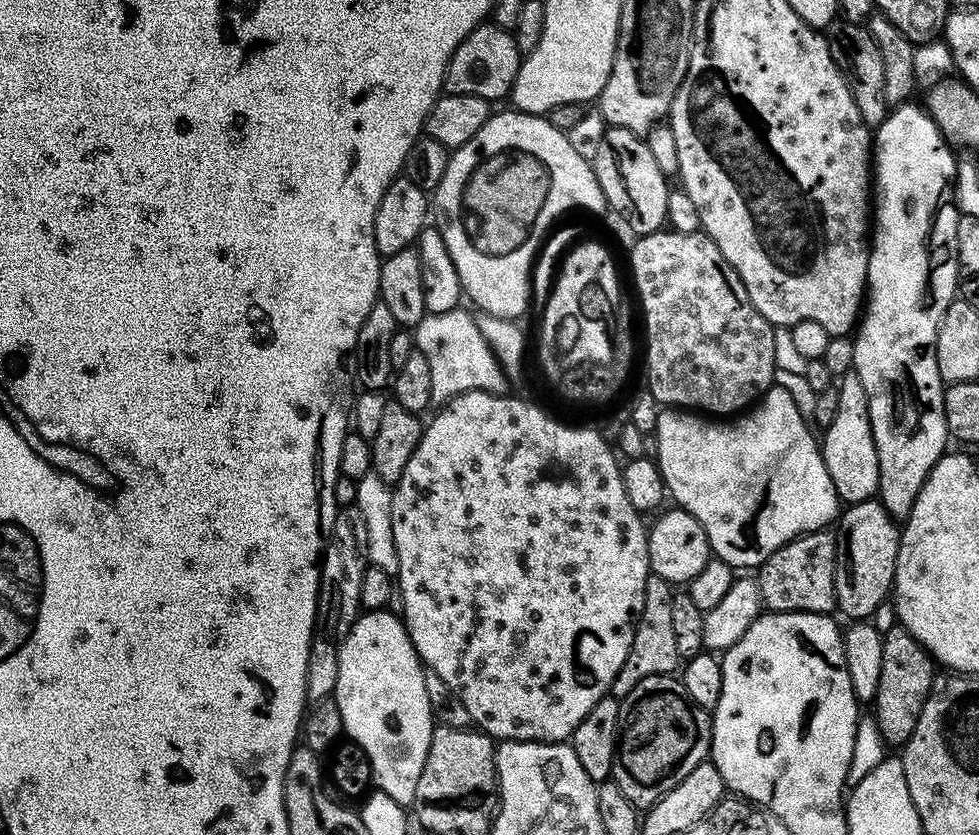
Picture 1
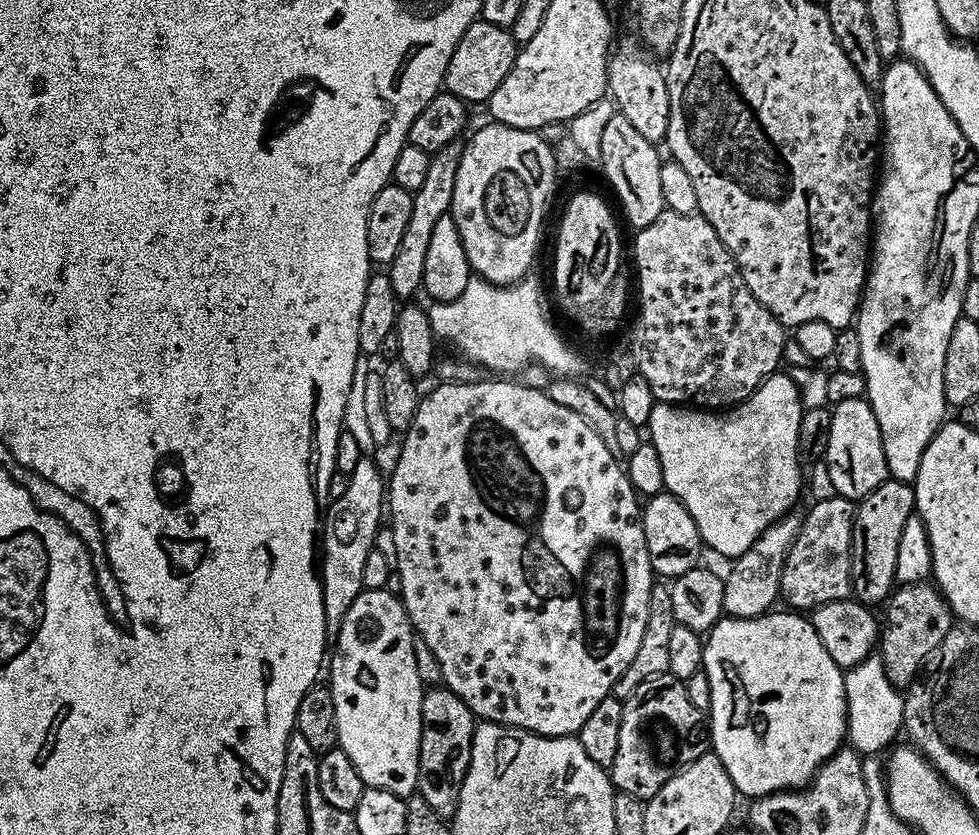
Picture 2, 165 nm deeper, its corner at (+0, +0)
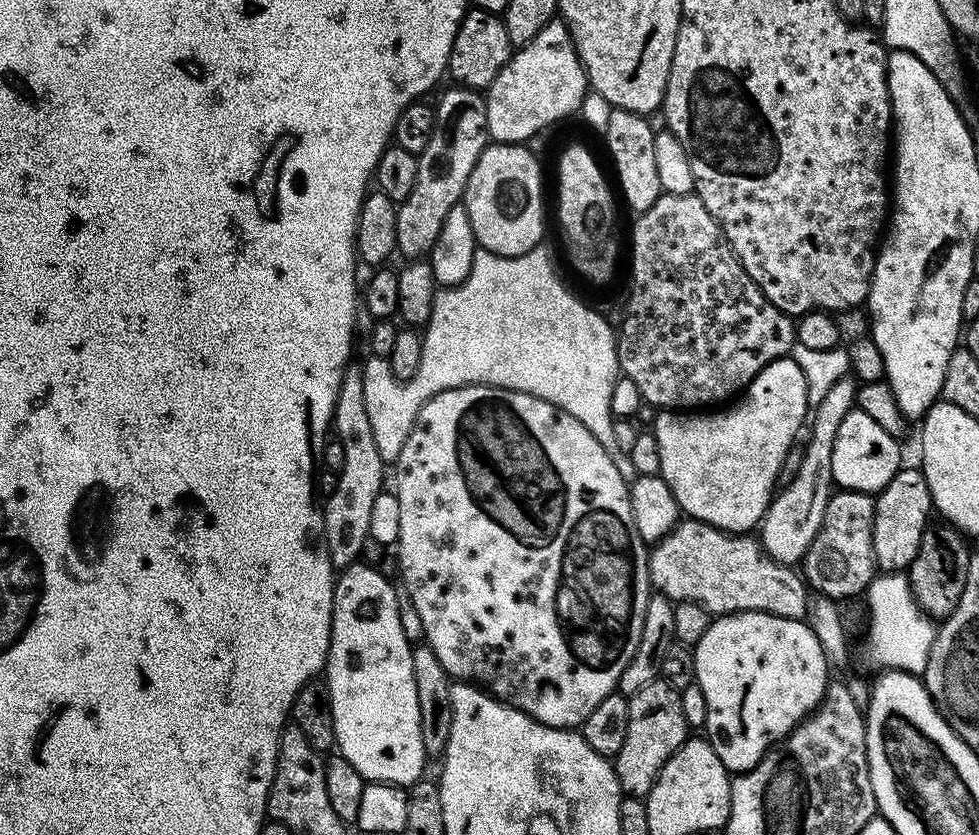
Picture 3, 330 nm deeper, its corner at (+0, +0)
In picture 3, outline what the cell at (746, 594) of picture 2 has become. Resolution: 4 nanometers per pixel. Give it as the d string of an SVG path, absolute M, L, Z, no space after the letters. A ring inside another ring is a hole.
M851 375L843 376L822 402L814 405L810 416L810 427L807 429L808 440L804 444L802 466L798 466L798 474L794 474L794 482L783 485L773 495L768 506L768 513L758 525L758 539L764 553L780 564L796 566L801 563L818 530L822 526L822 514L826 514L826 502L834 491L830 458L834 454L834 438L838 434L838 426L842 426L842 418L856 408L857 381Z

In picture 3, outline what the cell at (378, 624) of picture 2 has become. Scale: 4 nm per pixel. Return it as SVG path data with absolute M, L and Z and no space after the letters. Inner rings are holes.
M357 562L339 573L332 590L332 643L328 645L328 659L326 661L326 683L328 693L332 699L332 713L334 714L335 747L339 755L344 756L364 776L365 781L397 786L411 786L425 775L424 747L422 746L422 722L418 710L418 690L414 690L414 666L412 665L413 645L408 643L406 634L402 634L402 622L398 622L398 598L393 581L379 572L376 566L367 562Z

